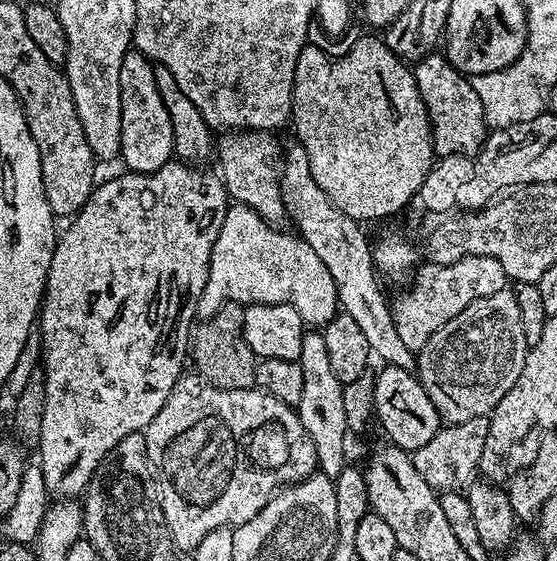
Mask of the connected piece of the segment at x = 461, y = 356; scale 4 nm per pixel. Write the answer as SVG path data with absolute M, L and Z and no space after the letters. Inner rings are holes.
M507 288L500 292L492 292L492 296L472 300L472 304L468 304L468 308L464 308L464 312L460 312L460 316L452 316L452 320L448 320L448 324L444 324L444 328L436 331L428 340L428 344L424 344L424 348L417 351L416 377L421 382L424 392L428 394L428 400L436 408L438 417L443 423L453 424L455 422L467 422L473 418L486 418L496 408L496 404L500 404L500 400L504 400L504 392L508 392L512 388L512 384L516 384L520 371L524 369L527 349L524 338L524 324L520 320L520 304L516 304L513 289Z

